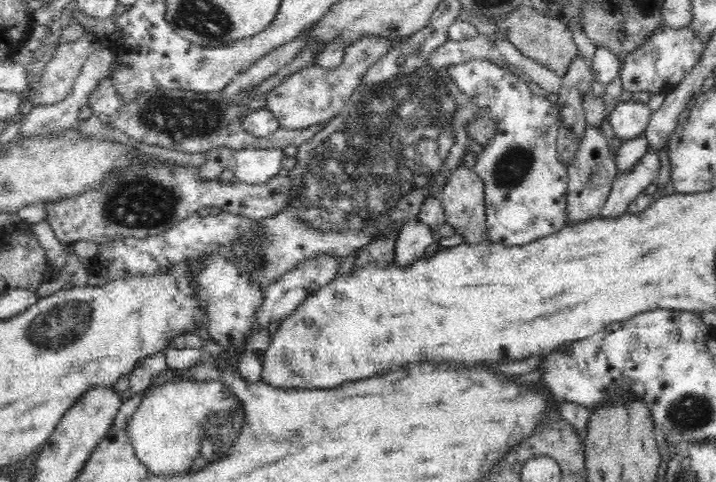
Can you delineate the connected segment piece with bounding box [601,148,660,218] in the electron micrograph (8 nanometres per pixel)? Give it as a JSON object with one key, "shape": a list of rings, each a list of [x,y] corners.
{"shape":[[[651,148],[630,172],[619,174],[613,183],[609,197],[601,210],[604,218],[618,218],[626,213],[631,202],[636,200],[638,195],[646,190],[647,186],[653,183],[660,170],[658,152]]]}

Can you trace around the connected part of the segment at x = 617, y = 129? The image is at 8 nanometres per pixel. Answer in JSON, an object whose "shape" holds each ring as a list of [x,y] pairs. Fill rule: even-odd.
{"shape":[[[629,100],[615,104],[609,123],[616,136],[625,141],[640,136],[646,130],[650,117],[647,103]]]}

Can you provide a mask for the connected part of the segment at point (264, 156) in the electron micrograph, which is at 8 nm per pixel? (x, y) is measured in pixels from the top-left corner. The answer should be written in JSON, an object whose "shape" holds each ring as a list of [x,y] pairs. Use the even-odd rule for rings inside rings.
{"shape":[[[282,148],[244,149],[235,151],[235,180],[261,185],[278,175],[282,168]]]}

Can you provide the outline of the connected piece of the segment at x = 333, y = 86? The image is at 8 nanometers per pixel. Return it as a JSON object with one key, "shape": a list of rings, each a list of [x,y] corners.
{"shape":[[[378,37],[357,38],[357,42],[346,48],[342,62],[333,69],[324,69],[318,65],[308,65],[285,78],[280,85],[272,88],[267,95],[266,109],[270,110],[280,128],[288,130],[305,129],[314,124],[328,122],[350,102],[356,92],[362,74],[381,56],[400,46],[402,41],[384,41]]]}

